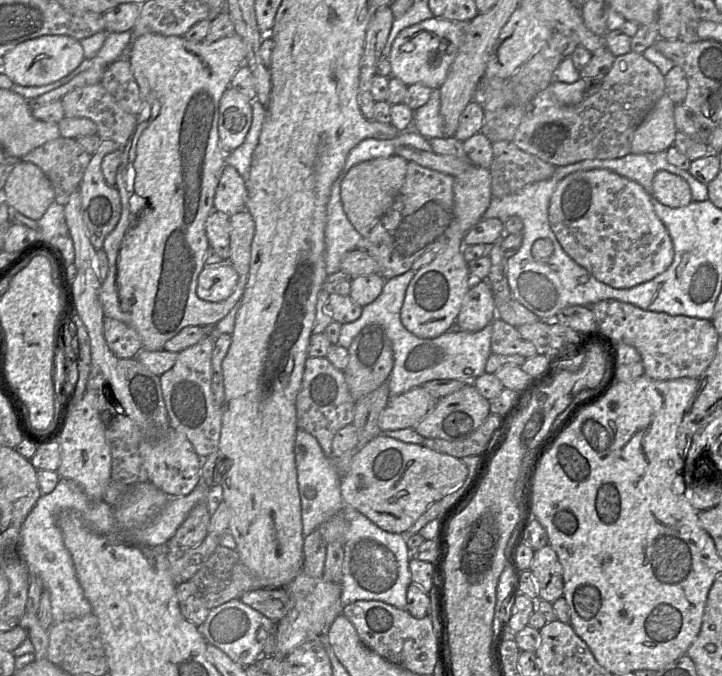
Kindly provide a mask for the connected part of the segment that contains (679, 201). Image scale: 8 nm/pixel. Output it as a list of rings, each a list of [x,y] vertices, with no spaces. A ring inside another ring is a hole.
[[[666,170],[657,171],[652,186],[655,198],[669,208],[685,207],[692,202],[689,184],[676,174]]]

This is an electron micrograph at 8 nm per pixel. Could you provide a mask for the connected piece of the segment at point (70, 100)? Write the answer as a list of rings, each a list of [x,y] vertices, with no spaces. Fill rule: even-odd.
[[[100,82],[75,88],[61,98],[66,117],[85,117],[97,126],[97,135],[114,141],[120,148],[126,144],[137,115],[124,111]]]

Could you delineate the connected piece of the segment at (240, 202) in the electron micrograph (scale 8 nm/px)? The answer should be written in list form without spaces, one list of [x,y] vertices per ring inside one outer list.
[[[226,164],[215,191],[214,210],[232,216],[245,209],[246,197],[246,180],[234,167]]]

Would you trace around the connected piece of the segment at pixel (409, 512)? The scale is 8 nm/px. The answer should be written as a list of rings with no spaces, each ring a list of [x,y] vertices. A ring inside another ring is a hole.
[[[379,434],[353,457],[348,473],[341,478],[341,496],[346,507],[359,511],[382,530],[405,534],[431,504],[460,488],[466,476],[467,468],[456,457]]]

